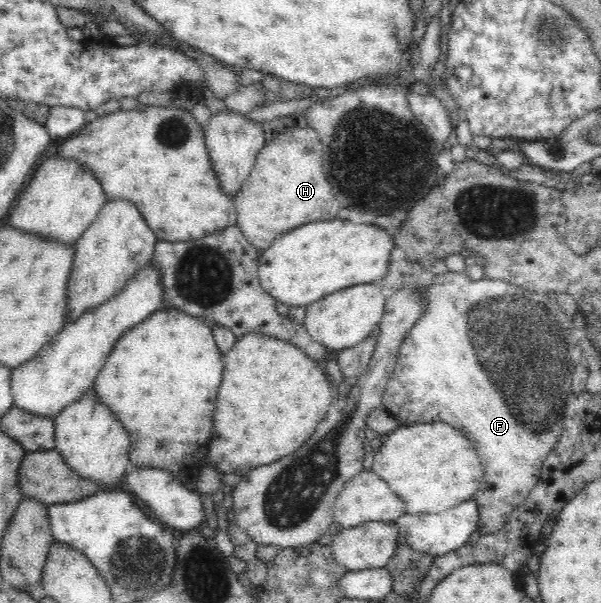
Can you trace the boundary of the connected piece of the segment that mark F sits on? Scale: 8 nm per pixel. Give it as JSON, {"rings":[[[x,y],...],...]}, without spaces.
{"rings":[[[448,271],[441,275],[429,276],[416,286],[419,286],[419,298],[425,302],[425,311],[415,321],[415,325],[405,333],[405,337],[402,337],[393,373],[391,373],[387,387],[383,392],[382,408],[387,410],[400,425],[434,421],[445,422],[459,430],[473,443],[473,447],[477,449],[478,456],[481,457],[480,460],[484,465],[481,491],[477,491],[477,495],[475,495],[477,511],[479,512],[478,530],[481,535],[493,533],[503,527],[509,514],[523,503],[525,497],[535,487],[543,461],[561,435],[564,407],[569,394],[571,394],[572,375],[576,365],[583,359],[582,346],[576,343],[581,334],[574,329],[573,316],[569,317],[569,312],[563,311],[557,304],[555,296],[549,296],[548,292],[532,292],[507,281],[487,279],[486,277],[478,281],[471,280],[465,271]]]}

